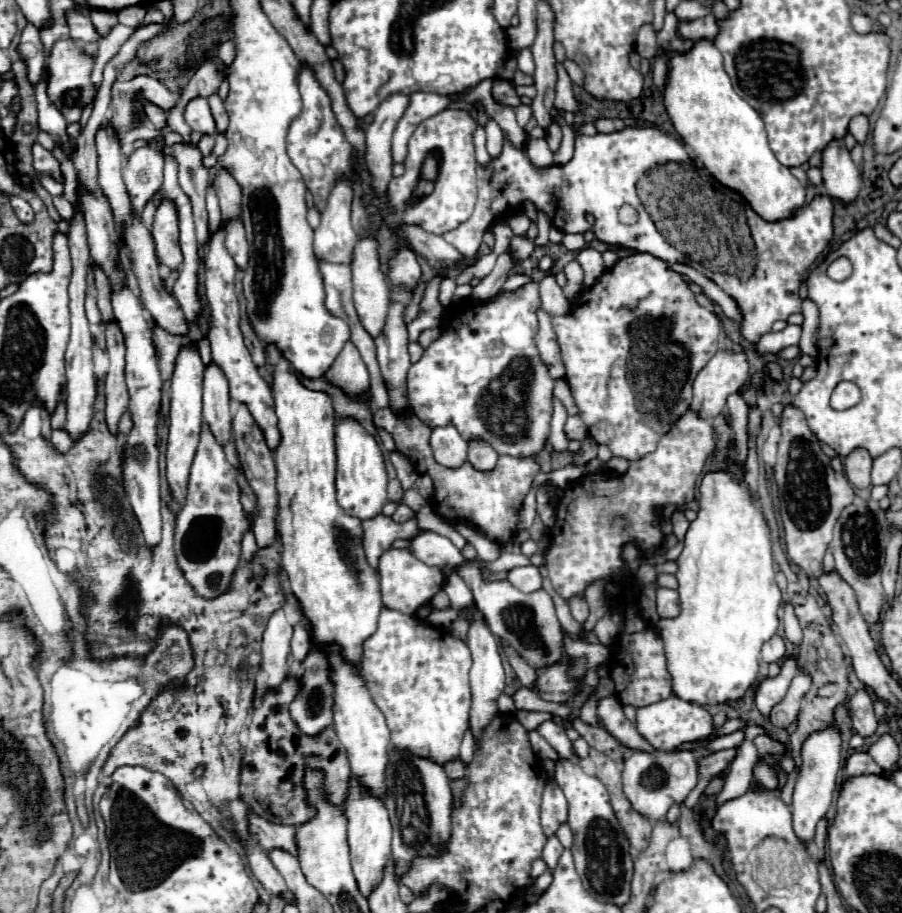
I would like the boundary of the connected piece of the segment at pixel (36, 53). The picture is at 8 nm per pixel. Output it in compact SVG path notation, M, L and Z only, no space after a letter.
M30 23L22 29L20 43L18 43L18 55L26 65L28 81L36 87L42 75L42 67L44 67L44 45L40 41L40 31Z

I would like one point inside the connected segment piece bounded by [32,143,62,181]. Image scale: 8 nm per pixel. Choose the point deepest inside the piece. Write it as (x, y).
(43, 161)

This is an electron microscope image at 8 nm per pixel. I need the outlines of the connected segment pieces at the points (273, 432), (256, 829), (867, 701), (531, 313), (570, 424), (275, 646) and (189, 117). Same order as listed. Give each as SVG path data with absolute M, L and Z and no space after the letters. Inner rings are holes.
M220 227L204 253L204 265L206 265L206 297L212 309L212 317L210 317L210 347L212 347L212 357L214 363L222 369L224 377L228 379L230 385L230 399L244 403L248 407L248 411L252 413L256 425L262 429L266 445L270 447L270 451L274 451L280 445L280 431L276 425L276 415L274 415L274 399L272 399L272 389L270 385L260 377L256 365L250 359L248 349L244 347L242 341L242 331L238 327L240 323L240 309L238 309L238 299L234 293L234 275L236 275L236 263L230 257L230 253L224 247L224 237L226 231Z
M246 809L246 823L248 823L250 833L262 843L262 847L266 847L266 851L270 847L286 847L286 851L290 851L296 857L296 851L294 851L294 831L296 831L296 827L276 825L272 821L260 817L252 809Z
M858 689L850 701L850 715L852 715L852 725L856 729L856 733L860 733L862 737L870 737L874 735L878 721L872 709L872 699L868 695L866 689Z
M530 281L526 285L522 285L520 289L516 291L502 291L498 295L494 295L492 299L488 301L482 301L482 303L472 303L472 301L462 301L462 303L456 303L456 305L448 305L444 315L442 315L442 323L440 323L440 337L424 351L422 359L418 363L414 363L410 369L408 369L408 405L410 405L410 411L422 421L426 423L428 427L442 427L442 425L454 425L458 429L458 433L466 439L466 441L484 441L488 443L498 455L510 455L510 457L534 457L542 451L544 443L548 441L550 437L550 419L552 419L552 389L554 389L554 381L550 379L548 375L548 369L536 349L536 331L538 331L538 317L536 313L540 311L542 303L540 303L540 293L538 293L538 283L536 281ZM516 357L526 357L530 363L528 363L528 381L524 381L524 397L508 397L508 391L502 391L498 393L498 389L488 389L488 385L498 379L504 371L508 371L512 367L512 361Z
M568 417L566 425L564 425L564 435L566 435L568 441L572 441L572 439L584 441L584 437L588 437L588 431L586 431L580 417Z
M276 611L266 625L262 635L262 669L268 675L266 687L276 691L284 679L288 679L294 669L296 661L290 653L290 639L292 639L292 625L286 621L284 611Z
M194 97L194 99L190 99L186 103L186 107L184 107L184 119L186 119L186 123L194 131L198 131L202 135L216 131L214 117L212 117L210 107L208 107L208 101L204 97Z

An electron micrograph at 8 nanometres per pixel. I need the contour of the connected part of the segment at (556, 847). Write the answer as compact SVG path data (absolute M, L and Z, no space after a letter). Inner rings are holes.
M552 835L552 837L548 839L548 843L546 843L544 851L542 851L542 861L546 863L546 867L548 867L550 871L554 871L554 869L556 869L556 863L558 863L558 859L560 859L562 851L564 851L564 847L562 847L562 845L560 845L560 841Z

